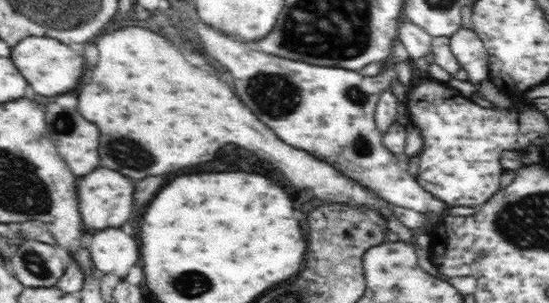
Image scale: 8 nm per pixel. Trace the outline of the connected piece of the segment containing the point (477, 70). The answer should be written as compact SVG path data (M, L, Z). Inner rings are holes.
M460 27L450 36L450 49L460 68L467 71L469 82L478 85L482 80L489 79L488 52L474 29Z

